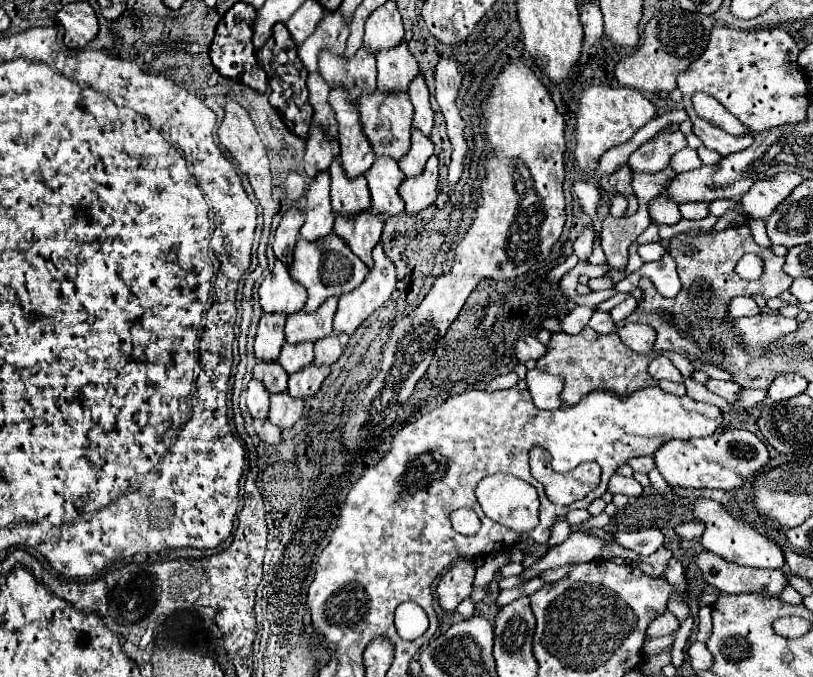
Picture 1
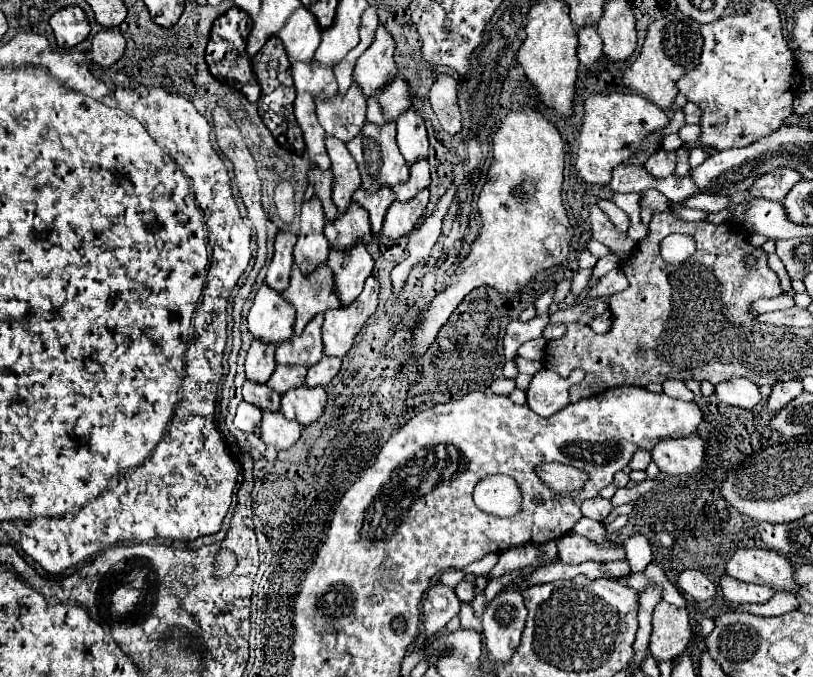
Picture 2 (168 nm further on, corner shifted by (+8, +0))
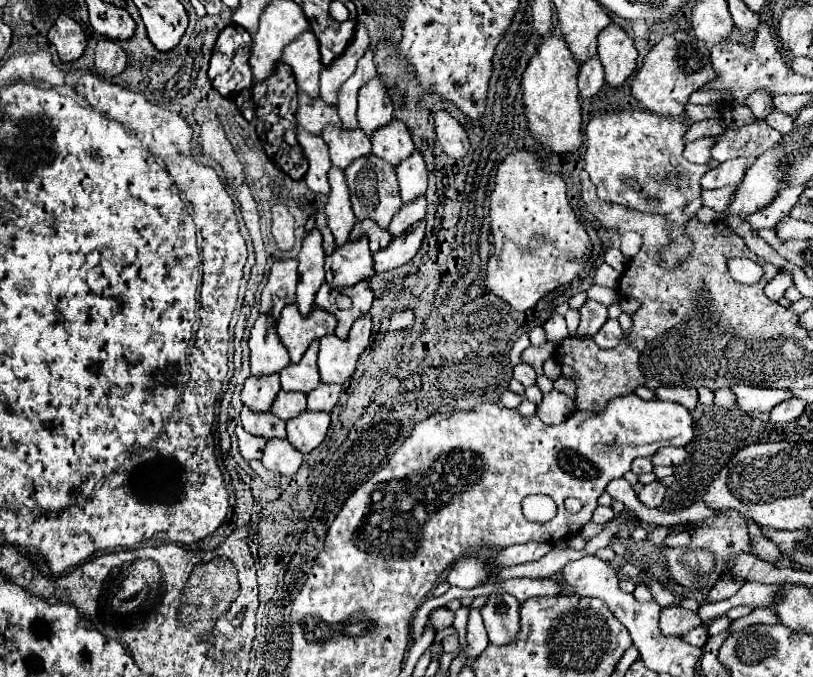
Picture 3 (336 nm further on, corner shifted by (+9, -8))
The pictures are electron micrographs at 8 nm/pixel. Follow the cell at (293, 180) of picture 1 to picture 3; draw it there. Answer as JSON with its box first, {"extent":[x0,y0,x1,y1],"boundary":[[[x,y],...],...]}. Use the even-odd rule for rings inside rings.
{"extent":[272,203,294,251],"boundary":[[[278,203],[272,207],[272,235],[280,249],[288,251],[294,245],[294,217],[286,205]]]}

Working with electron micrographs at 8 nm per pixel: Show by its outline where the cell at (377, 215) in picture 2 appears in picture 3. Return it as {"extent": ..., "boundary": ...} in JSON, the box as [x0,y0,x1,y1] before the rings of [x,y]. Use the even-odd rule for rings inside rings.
{"extent":[350,221,392,253],"boundary":[[[358,221],[354,227],[352,227],[352,233],[350,237],[360,237],[360,235],[366,235],[370,239],[370,249],[372,253],[384,249],[390,241],[392,241],[392,235],[382,229],[380,225],[376,225],[376,221]]]}

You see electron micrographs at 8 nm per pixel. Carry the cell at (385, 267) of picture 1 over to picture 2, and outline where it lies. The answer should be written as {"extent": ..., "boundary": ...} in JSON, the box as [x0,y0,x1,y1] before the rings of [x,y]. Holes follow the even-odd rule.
{"extent":[323,277,379,359],"boundary":[[[369,277],[363,293],[349,307],[331,309],[325,313],[323,321],[323,355],[343,359],[351,349],[357,333],[365,321],[377,309],[379,283],[375,277]]]}

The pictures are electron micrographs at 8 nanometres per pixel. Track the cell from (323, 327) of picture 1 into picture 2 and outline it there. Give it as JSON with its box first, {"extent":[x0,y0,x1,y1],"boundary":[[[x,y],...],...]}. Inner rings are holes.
{"extent":[275,315,323,367],"boundary":[[[317,315],[305,327],[303,335],[293,335],[289,341],[277,345],[275,361],[279,365],[303,365],[313,367],[323,357],[323,341],[321,341],[321,325],[323,315]]]}

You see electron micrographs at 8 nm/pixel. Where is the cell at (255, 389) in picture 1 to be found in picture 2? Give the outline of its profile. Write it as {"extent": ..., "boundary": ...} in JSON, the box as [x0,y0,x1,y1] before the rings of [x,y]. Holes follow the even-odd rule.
{"extent":[233,403,261,435],"boundary":[[[239,403],[233,425],[243,433],[255,433],[261,435],[261,411],[255,405]]]}

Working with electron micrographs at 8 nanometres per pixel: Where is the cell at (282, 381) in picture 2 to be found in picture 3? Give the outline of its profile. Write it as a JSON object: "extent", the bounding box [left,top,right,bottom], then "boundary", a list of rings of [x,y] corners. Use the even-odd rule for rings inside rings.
{"extent":[272,391,306,421],"boundary":[[[280,391],[276,395],[276,401],[272,403],[272,413],[276,413],[280,419],[288,421],[292,417],[296,417],[300,411],[306,409],[306,395],[304,393],[296,393],[296,391]]]}

